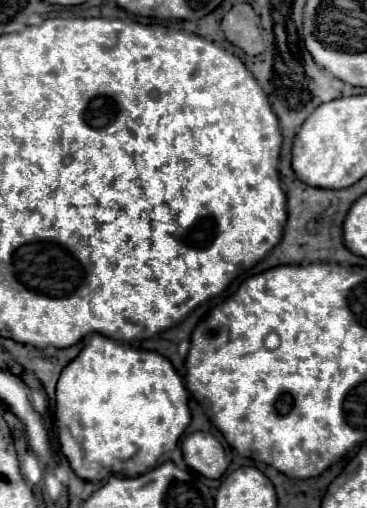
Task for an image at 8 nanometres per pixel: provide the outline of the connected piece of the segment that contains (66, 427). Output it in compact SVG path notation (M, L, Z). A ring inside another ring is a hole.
M93 334L81 354L63 368L56 385L61 450L75 474L89 482L113 474L141 476L163 452L175 450L191 420L188 402L183 378L165 356Z

